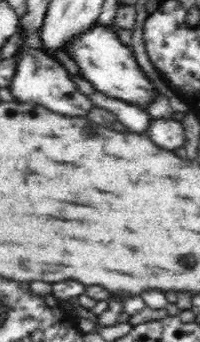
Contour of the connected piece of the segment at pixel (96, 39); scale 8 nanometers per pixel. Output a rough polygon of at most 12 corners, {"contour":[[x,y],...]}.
{"contour":[[97,19],[64,40],[79,74],[113,98],[156,93],[111,24]]}

